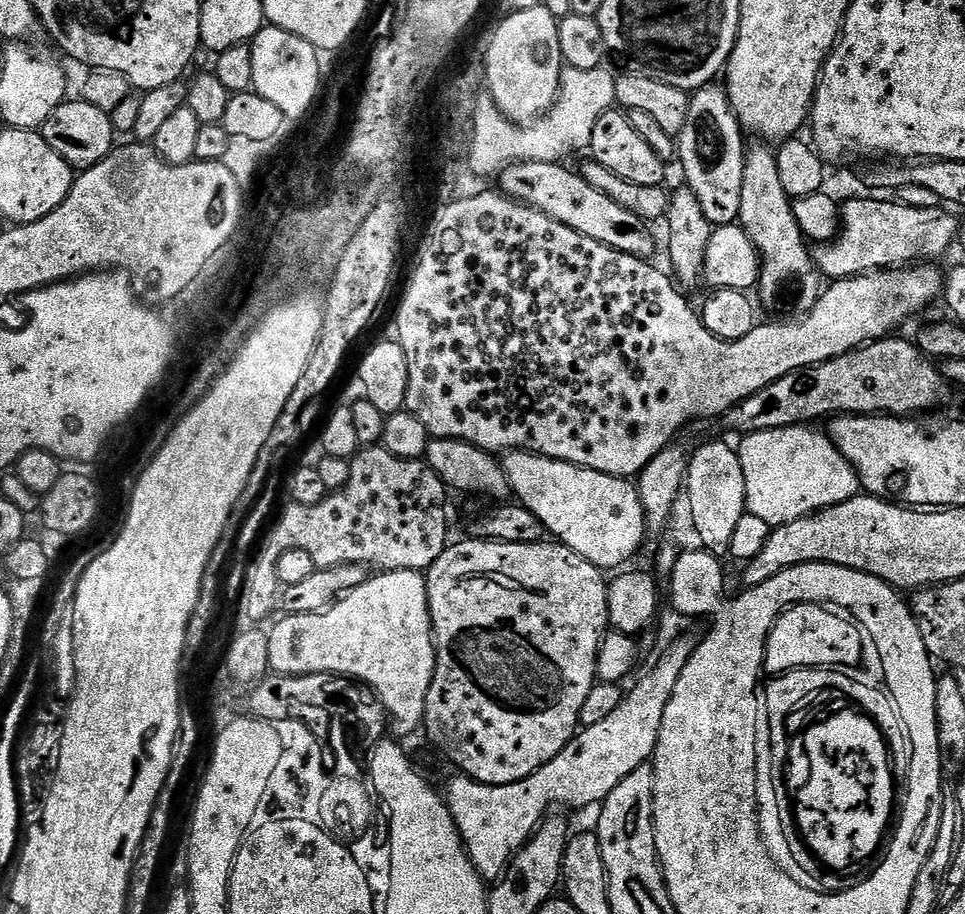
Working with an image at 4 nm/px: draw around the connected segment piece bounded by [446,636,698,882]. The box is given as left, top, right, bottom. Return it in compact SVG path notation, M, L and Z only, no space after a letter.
M678 637L657 658L656 665L632 689L629 687L625 691L622 706L618 706L614 714L607 716L606 722L597 722L589 728L581 727L574 739L553 760L546 762L546 766L542 766L525 780L506 786L490 786L479 784L469 776L456 774L448 784L448 792L446 791L448 809L458 826L468 857L474 862L474 866L485 881L495 882L503 876L505 868L516 855L516 851L523 844L527 844L529 838L539 828L541 820L555 809L552 808L555 804L565 804L568 808L588 808L591 804L599 805L612 793L614 786L618 786L618 782L626 778L626 774L634 774L638 766L651 761L656 755L658 734L662 730L662 714L666 714L666 706L670 706L670 694L674 694L674 686L678 686L678 678L682 678L682 670L686 670L686 662L690 662L697 643L697 637Z

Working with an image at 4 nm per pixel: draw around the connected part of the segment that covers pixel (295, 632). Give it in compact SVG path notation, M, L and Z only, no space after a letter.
M384 570L323 612L283 618L267 629L270 669L275 675L331 673L351 678L370 687L383 701L397 737L408 736L423 725L426 694L436 669L436 641L432 639L428 581L421 573Z

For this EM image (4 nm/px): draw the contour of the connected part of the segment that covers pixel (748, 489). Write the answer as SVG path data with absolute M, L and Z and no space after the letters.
M812 426L794 428L775 428L750 432L743 437L740 444L740 472L744 475L744 500L747 511L758 514L762 522L771 528L794 522L803 516L811 516L823 508L846 502L861 491L860 476L852 463L837 450L832 437L823 431L815 432Z

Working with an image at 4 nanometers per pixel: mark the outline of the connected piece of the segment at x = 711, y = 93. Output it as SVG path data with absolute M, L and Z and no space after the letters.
M709 86L698 88L690 96L690 110L686 126L682 126L678 137L678 164L684 167L684 180L702 206L702 214L713 226L735 224L740 219L742 210L742 174L744 173L744 158L746 155L745 133L736 120L736 112L728 100L727 91L723 87Z

